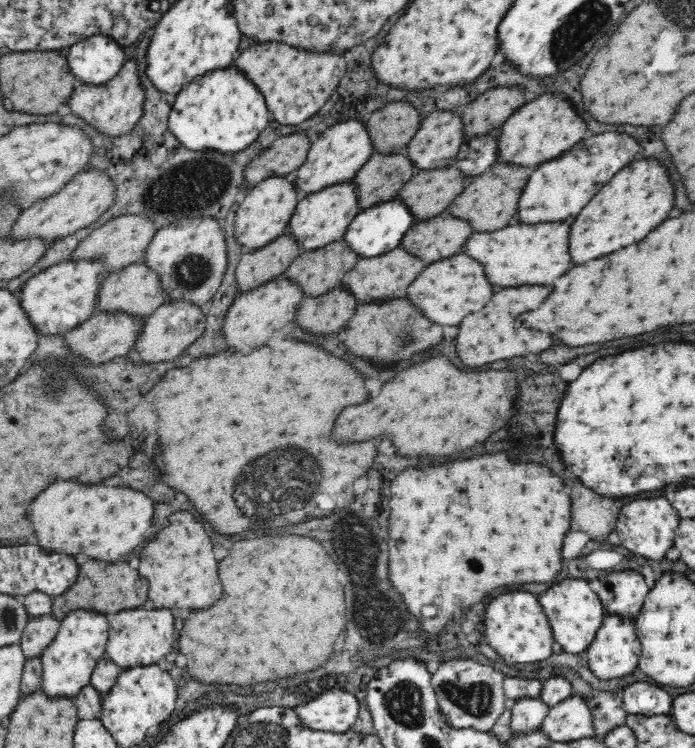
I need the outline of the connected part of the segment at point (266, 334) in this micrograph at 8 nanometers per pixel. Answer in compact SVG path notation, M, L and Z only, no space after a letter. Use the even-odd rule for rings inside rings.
M278 275L276 278L243 292L232 301L223 322L223 334L230 348L248 352L264 344L276 328L282 328L286 322L297 318L297 310L305 297L303 288L291 278Z

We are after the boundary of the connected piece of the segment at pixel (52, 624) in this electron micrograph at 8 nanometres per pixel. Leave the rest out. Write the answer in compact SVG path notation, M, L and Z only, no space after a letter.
M51 613L30 617L19 642L24 655L27 658L41 656L45 648L50 646L59 626L60 621Z

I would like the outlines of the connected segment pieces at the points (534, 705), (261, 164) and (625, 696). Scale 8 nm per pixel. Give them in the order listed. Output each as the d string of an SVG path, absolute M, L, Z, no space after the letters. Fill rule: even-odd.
M522 696L514 701L514 710L511 712L511 729L513 732L524 732L530 728L540 727L550 707L541 699Z
M304 130L279 137L250 161L245 175L247 184L252 188L265 178L292 177L307 159L312 141Z
M635 682L622 691L622 706L627 714L642 716L671 714L674 692L658 684Z

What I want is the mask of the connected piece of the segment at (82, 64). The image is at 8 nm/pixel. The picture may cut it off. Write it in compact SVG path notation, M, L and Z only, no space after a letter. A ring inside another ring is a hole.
M103 35L85 38L68 50L72 74L88 84L105 84L120 72L125 61L123 47Z

